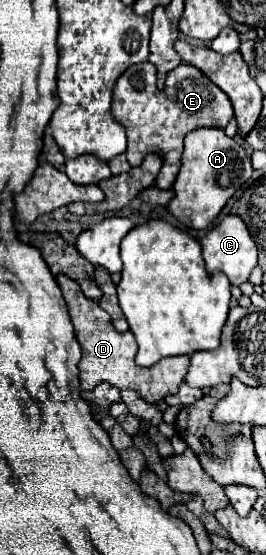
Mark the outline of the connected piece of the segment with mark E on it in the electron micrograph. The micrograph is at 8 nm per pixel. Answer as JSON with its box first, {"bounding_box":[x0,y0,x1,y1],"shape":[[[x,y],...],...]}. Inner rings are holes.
{"bounding_box":[113,61,233,189],"shape":[[[149,61],[131,65],[115,81],[113,91],[113,115],[127,129],[127,161],[131,167],[141,165],[147,153],[163,157],[163,167],[157,175],[155,185],[159,189],[171,189],[181,165],[183,137],[197,127],[225,127],[233,117],[233,105],[229,97],[209,81],[197,67],[179,65],[169,73],[165,89],[157,91],[155,69]],[[161,101],[161,103],[159,103]]]}

